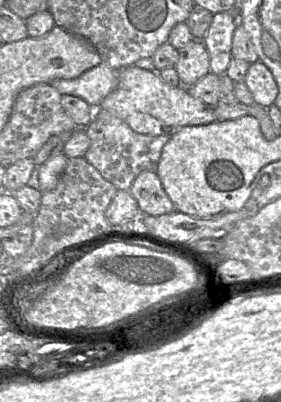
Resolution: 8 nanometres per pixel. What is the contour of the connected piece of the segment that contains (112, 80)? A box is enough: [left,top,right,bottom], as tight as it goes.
[50,62,118,109]

